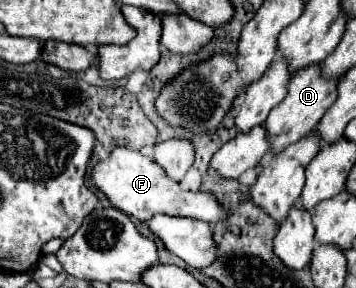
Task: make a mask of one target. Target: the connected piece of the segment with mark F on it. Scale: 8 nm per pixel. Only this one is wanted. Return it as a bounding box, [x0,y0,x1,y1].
[91,146,225,222]

